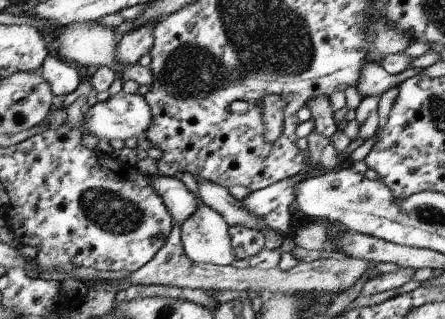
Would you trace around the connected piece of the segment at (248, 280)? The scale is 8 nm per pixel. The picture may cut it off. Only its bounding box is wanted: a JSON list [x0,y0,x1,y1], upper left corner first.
[108,224,373,294]

